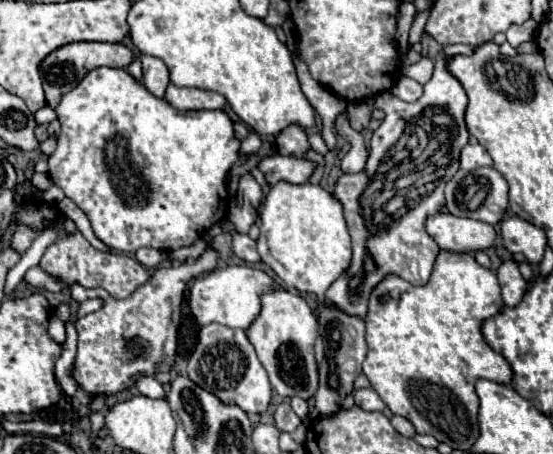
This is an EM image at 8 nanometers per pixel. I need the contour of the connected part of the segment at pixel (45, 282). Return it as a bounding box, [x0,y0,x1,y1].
[25,267,65,293]

